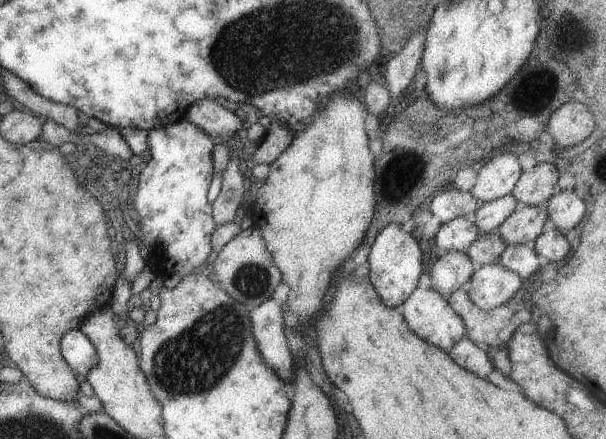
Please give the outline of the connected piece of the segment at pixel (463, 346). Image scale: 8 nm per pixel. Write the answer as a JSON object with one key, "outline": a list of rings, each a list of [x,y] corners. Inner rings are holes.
{"outline":[[[465,336],[451,346],[449,356],[455,364],[459,364],[465,370],[475,372],[477,376],[487,376],[493,372],[493,366],[487,354]]]}

